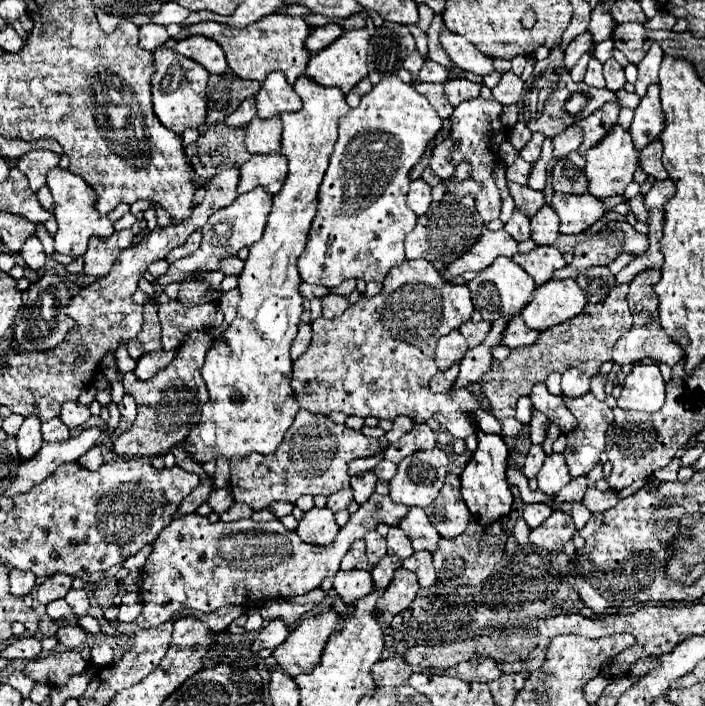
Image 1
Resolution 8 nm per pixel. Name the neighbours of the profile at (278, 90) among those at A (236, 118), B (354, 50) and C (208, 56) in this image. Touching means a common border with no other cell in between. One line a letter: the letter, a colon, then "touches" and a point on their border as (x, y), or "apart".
A: touches (256, 107)
B: apart
C: apart

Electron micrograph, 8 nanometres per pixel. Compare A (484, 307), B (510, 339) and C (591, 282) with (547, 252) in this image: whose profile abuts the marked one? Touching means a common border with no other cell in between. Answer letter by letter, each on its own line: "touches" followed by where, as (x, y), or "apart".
A: touches (524, 270)
B: apart
C: apart

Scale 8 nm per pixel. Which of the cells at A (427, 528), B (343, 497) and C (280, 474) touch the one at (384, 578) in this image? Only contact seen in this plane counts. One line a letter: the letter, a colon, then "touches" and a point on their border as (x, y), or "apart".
A: apart
B: apart
C: apart

